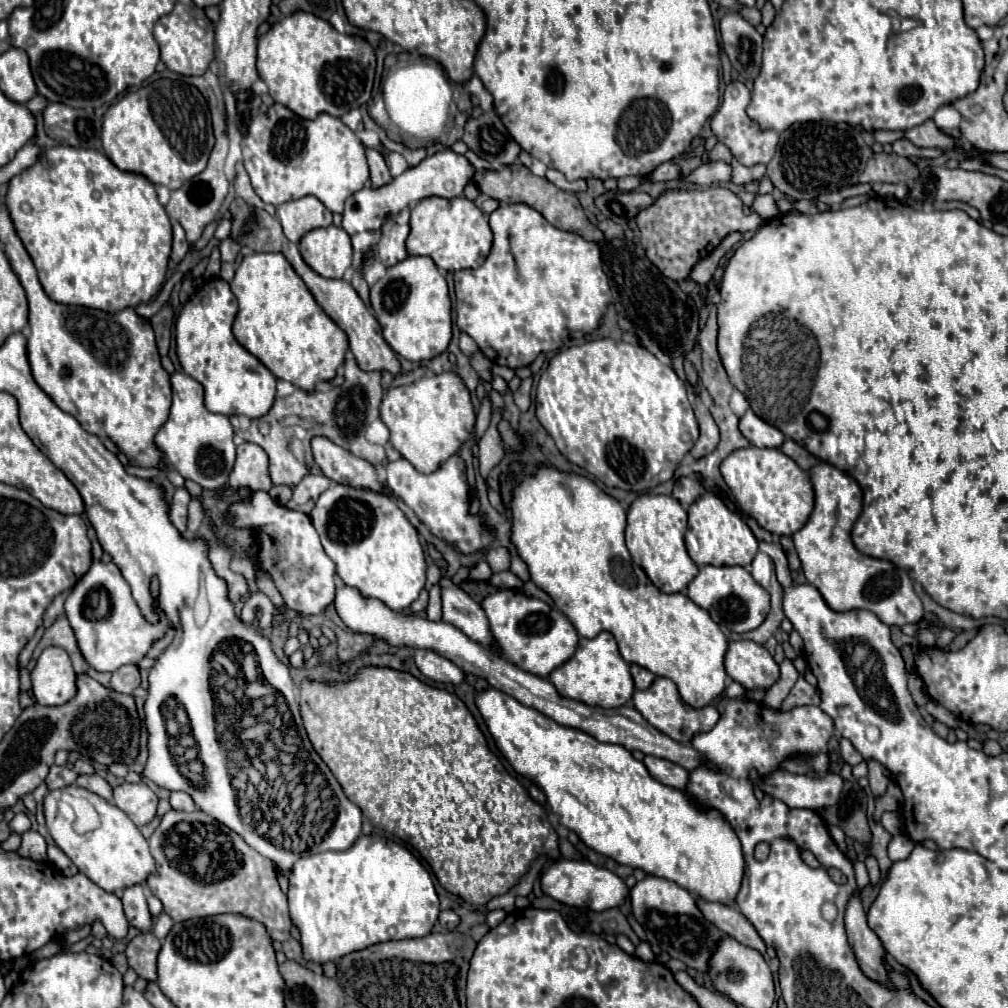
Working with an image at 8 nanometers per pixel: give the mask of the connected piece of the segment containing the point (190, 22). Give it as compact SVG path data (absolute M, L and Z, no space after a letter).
M177 1L175 9L157 21L153 33L155 33L155 41L161 47L161 61L167 65L167 69L181 75L203 75L207 71L215 55L215 49L213 49L215 35L203 9Z

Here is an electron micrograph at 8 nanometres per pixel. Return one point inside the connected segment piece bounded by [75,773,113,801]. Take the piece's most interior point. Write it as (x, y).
(94, 783)

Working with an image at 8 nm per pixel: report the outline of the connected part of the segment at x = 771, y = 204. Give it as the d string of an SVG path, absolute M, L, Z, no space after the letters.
M755 195L755 201L753 201L753 211L759 215L759 219L767 221L767 219L773 219L777 215L781 215L773 195Z

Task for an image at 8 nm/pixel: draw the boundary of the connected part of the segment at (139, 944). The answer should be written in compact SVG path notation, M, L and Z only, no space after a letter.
M153 931L149 933L139 933L137 937L133 937L125 949L129 967L137 971L139 977L147 979L147 981L155 981L157 979L157 955L159 955L161 943L159 939L153 935Z

